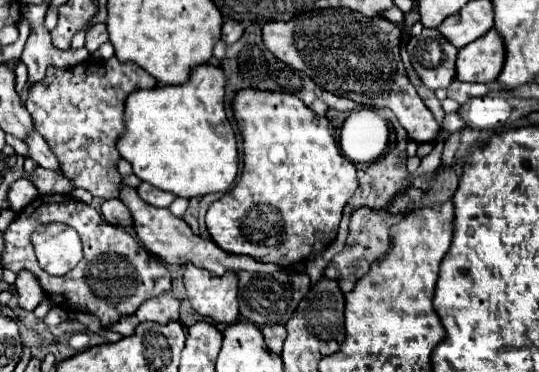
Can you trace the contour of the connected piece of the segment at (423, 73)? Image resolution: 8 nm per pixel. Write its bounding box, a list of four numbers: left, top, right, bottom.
[406,28,458,90]

